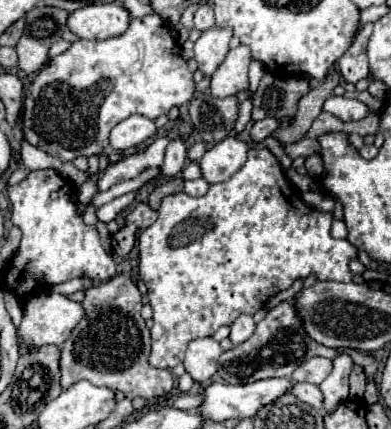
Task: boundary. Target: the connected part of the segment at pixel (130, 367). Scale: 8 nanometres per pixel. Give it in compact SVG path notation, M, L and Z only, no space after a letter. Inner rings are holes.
M120 273L100 285L84 289L82 307L82 321L72 329L72 335L60 347L60 373L64 389L80 379L112 391L122 391L128 399L162 397L172 389L172 373L168 369L154 369L148 363L150 329L140 315L142 297L130 275Z

